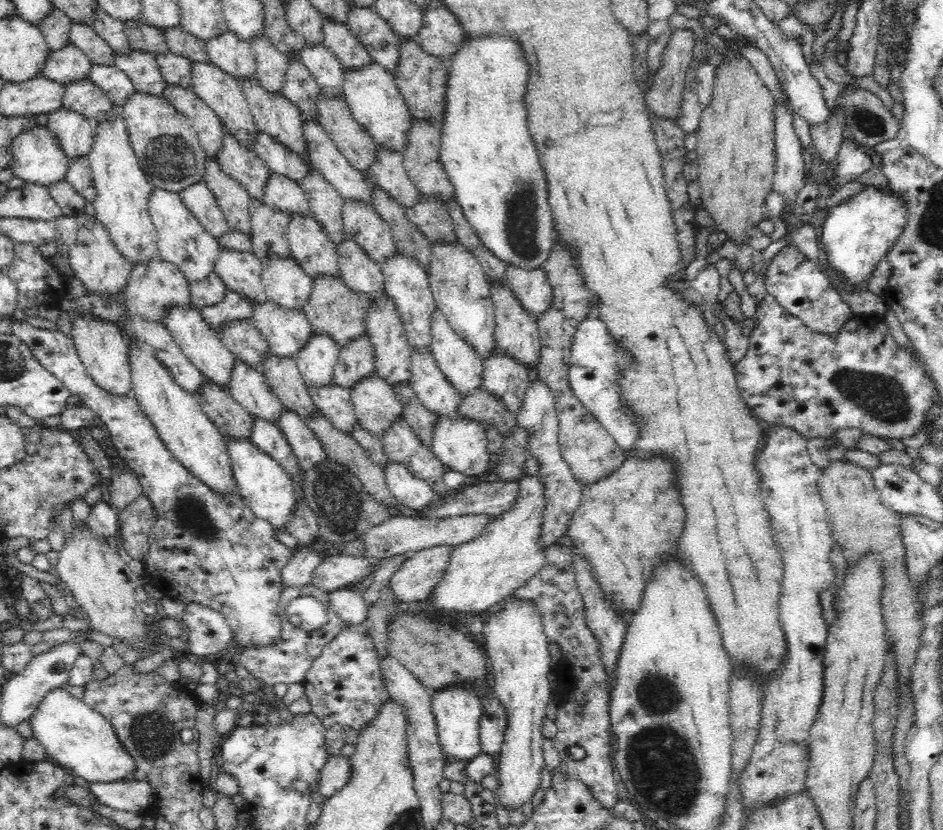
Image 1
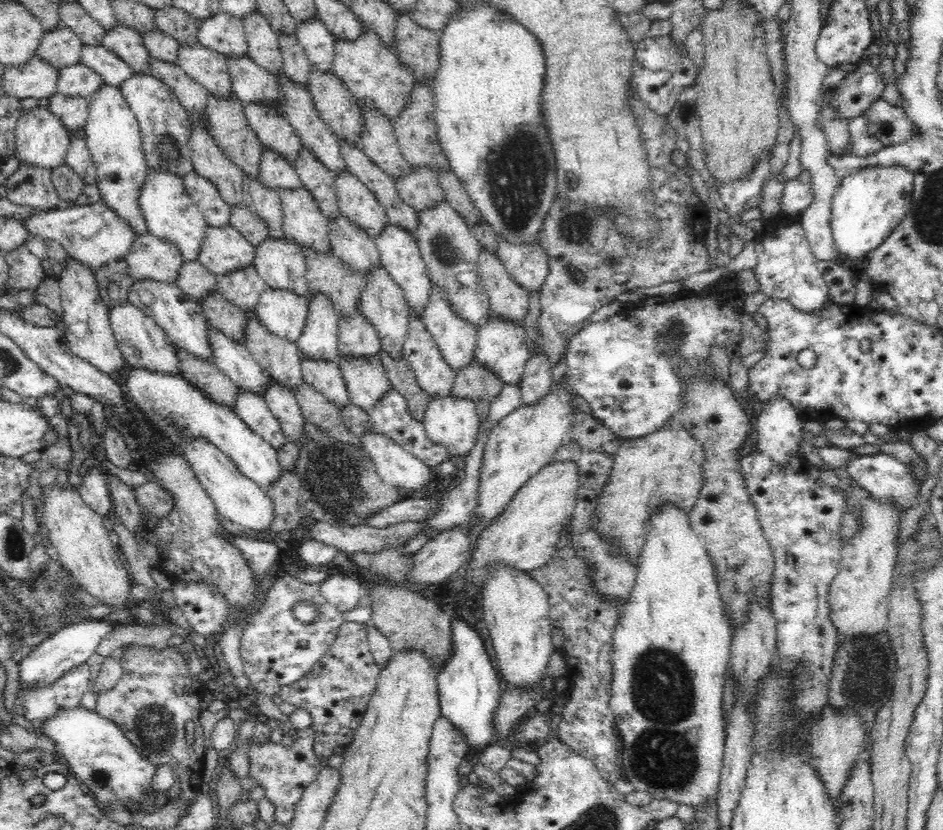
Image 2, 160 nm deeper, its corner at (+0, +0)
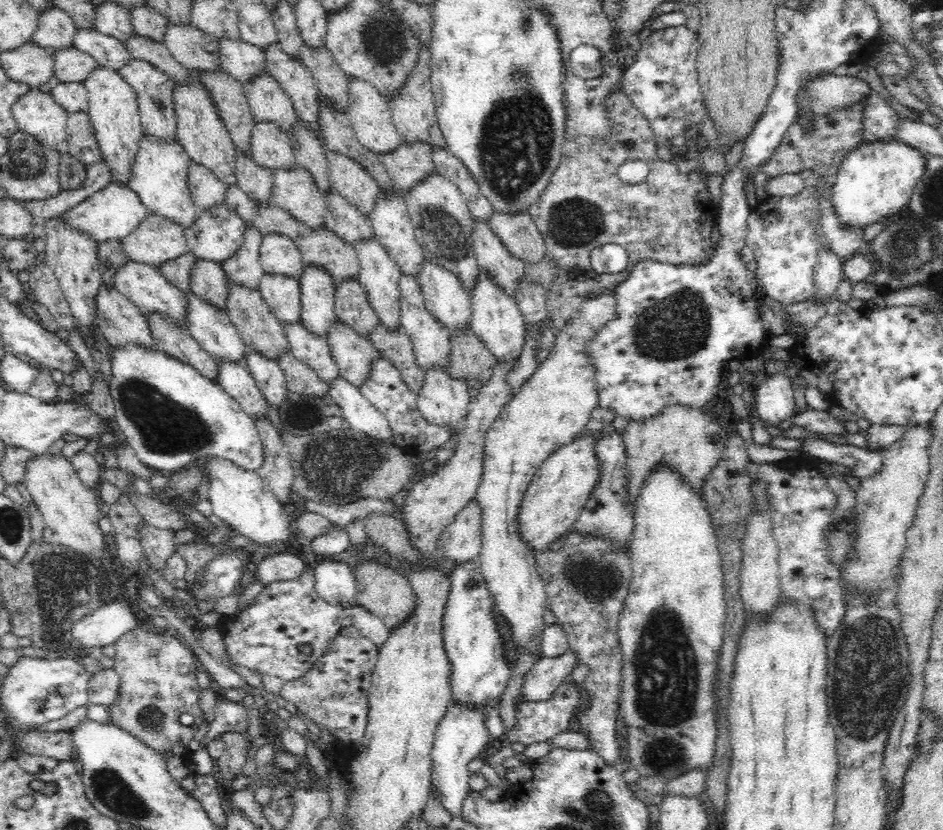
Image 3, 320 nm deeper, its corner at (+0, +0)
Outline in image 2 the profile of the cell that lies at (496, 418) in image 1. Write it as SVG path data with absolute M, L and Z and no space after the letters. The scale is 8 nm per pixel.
M474 358L457 373L451 390L454 397L478 399L491 402L501 393L504 382L498 379L486 365L482 365L478 359Z

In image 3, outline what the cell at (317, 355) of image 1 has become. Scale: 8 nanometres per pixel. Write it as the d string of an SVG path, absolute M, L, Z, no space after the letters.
M305 265L299 283L301 284L301 322L311 333L327 338L328 331L337 320L335 312L337 286L332 280L332 275L329 275L322 267Z

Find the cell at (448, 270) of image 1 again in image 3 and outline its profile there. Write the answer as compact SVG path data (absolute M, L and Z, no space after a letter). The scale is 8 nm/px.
M437 172L428 174L422 182L412 187L406 194L406 207L410 215L417 243L421 246L425 258L453 275L458 275L462 287L468 295L477 283L479 266L475 257L473 240L473 216L469 214L466 197L457 184L448 181Z

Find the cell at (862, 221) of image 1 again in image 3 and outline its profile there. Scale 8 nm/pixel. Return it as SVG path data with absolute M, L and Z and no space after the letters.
M894 139L855 146L842 160L833 178L832 204L838 219L850 227L865 227L896 216L911 201L914 188L926 171L924 153Z

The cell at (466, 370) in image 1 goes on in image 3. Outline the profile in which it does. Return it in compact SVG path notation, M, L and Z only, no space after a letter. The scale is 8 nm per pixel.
M425 258L417 279L426 309L448 329L450 336L458 329L470 327L471 298L462 287L462 281L458 280L458 275Z

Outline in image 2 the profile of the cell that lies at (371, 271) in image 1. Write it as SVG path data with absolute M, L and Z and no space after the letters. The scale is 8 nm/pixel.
M341 212L337 219L329 221L329 235L330 250L354 271L367 275L373 272L374 265L380 265L375 240Z

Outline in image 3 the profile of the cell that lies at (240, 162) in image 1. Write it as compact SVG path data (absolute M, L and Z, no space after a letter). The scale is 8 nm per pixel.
M223 69L216 72L199 72L199 78L212 98L235 147L250 155L252 129L256 123L243 84Z

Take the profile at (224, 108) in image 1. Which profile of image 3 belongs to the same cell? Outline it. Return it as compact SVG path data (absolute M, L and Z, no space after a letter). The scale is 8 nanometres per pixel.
M169 22L164 36L164 45L182 67L198 72L220 70L219 42L192 25Z

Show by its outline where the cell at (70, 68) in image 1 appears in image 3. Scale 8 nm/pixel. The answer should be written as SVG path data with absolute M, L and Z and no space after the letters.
M54 5L48 12L39 16L38 28L32 36L32 41L53 53L60 48L70 48L74 44L77 28L72 17Z

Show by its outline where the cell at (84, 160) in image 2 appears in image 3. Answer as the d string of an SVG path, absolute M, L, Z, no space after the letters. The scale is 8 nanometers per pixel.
M74 112L68 115L66 134L69 153L84 165L89 167L102 159L94 135L94 126L87 112Z

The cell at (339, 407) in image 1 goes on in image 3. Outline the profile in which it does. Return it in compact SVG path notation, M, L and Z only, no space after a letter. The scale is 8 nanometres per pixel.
M301 320L294 324L281 324L281 326L286 332L291 353L316 371L316 374L329 386L340 374L327 339L308 331Z

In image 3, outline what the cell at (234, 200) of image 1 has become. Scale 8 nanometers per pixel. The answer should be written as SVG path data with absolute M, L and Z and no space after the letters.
M188 70L188 84L178 84L174 88L174 113L176 113L176 139L184 147L192 162L205 166L227 188L236 186L235 144L228 134L225 123L219 116L218 110L201 84L199 72Z

